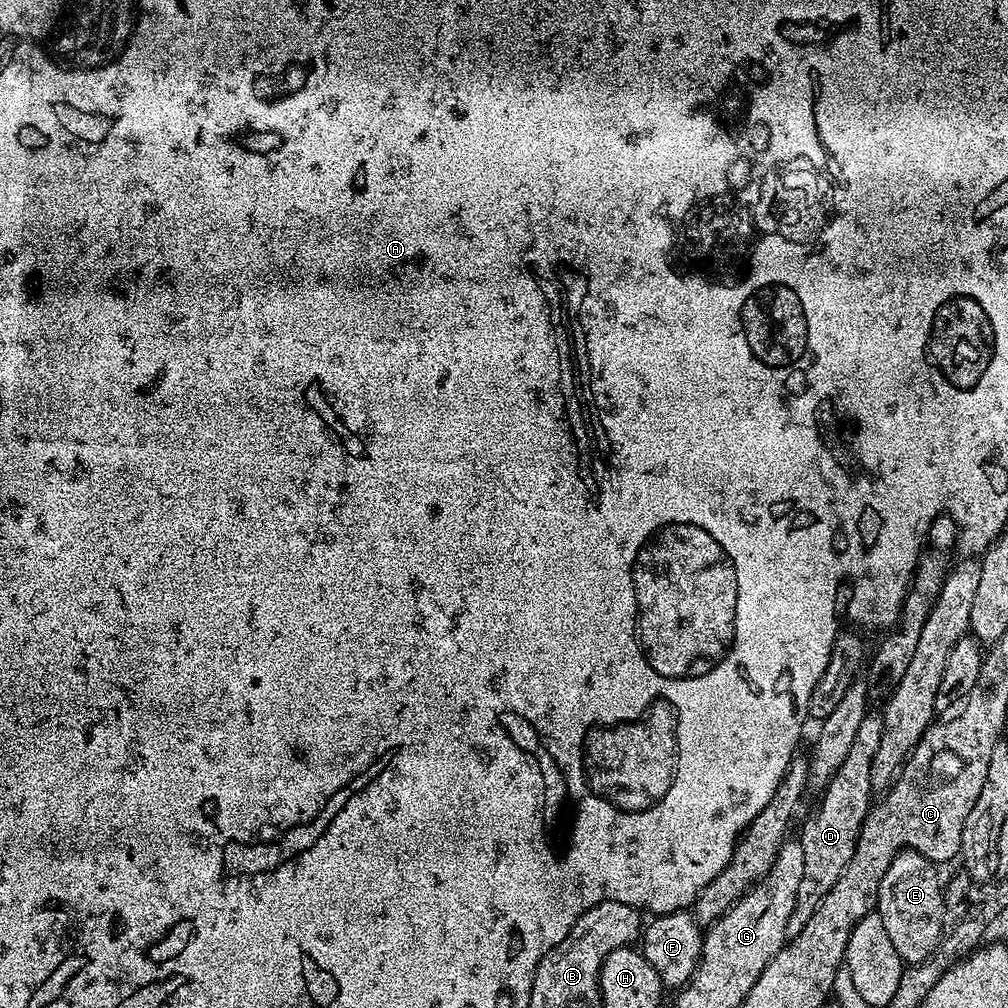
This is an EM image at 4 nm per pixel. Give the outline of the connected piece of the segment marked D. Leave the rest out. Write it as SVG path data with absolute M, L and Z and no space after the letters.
M869 714L862 718L862 726L858 726L858 734L854 737L842 766L838 766L830 782L819 793L820 809L805 822L804 829L798 833L798 839L802 844L802 883L798 886L794 912L786 922L785 937L802 934L806 922L810 922L810 918L818 910L822 898L826 898L826 894L834 890L834 882L842 878L850 858L854 858L864 819L873 803L871 794L874 794L874 789L870 778L870 766L874 764L874 754L878 750L878 742L882 740L883 721L883 715L880 714Z

